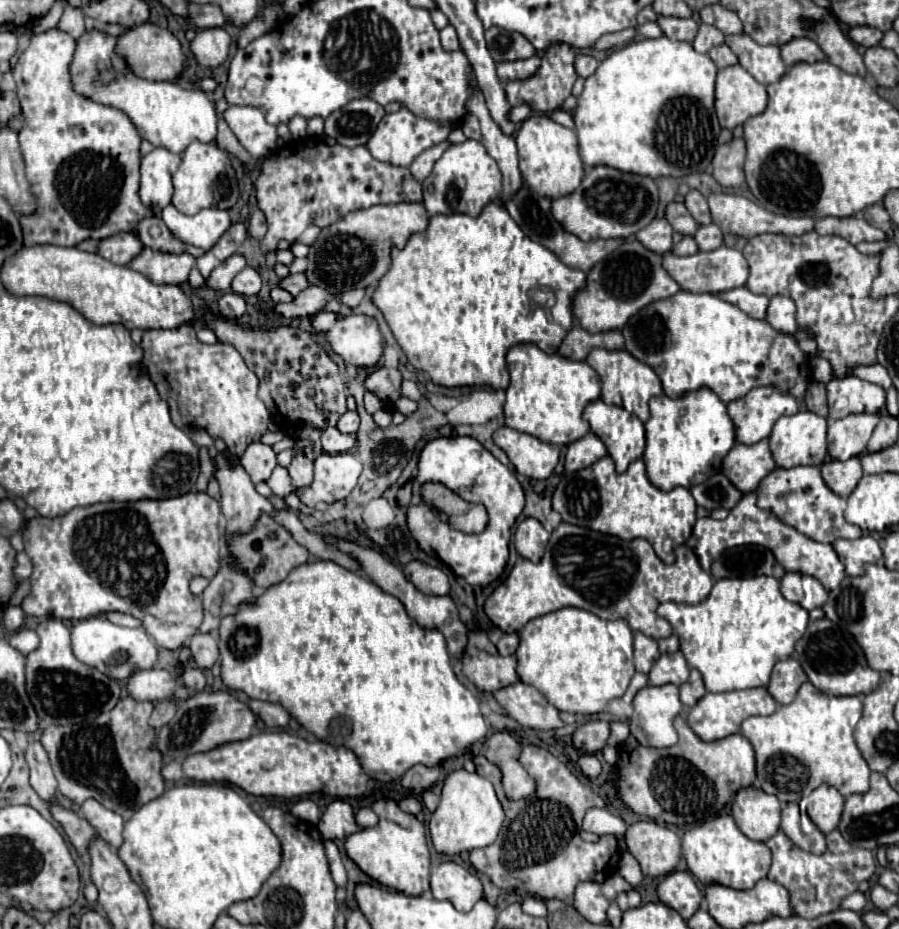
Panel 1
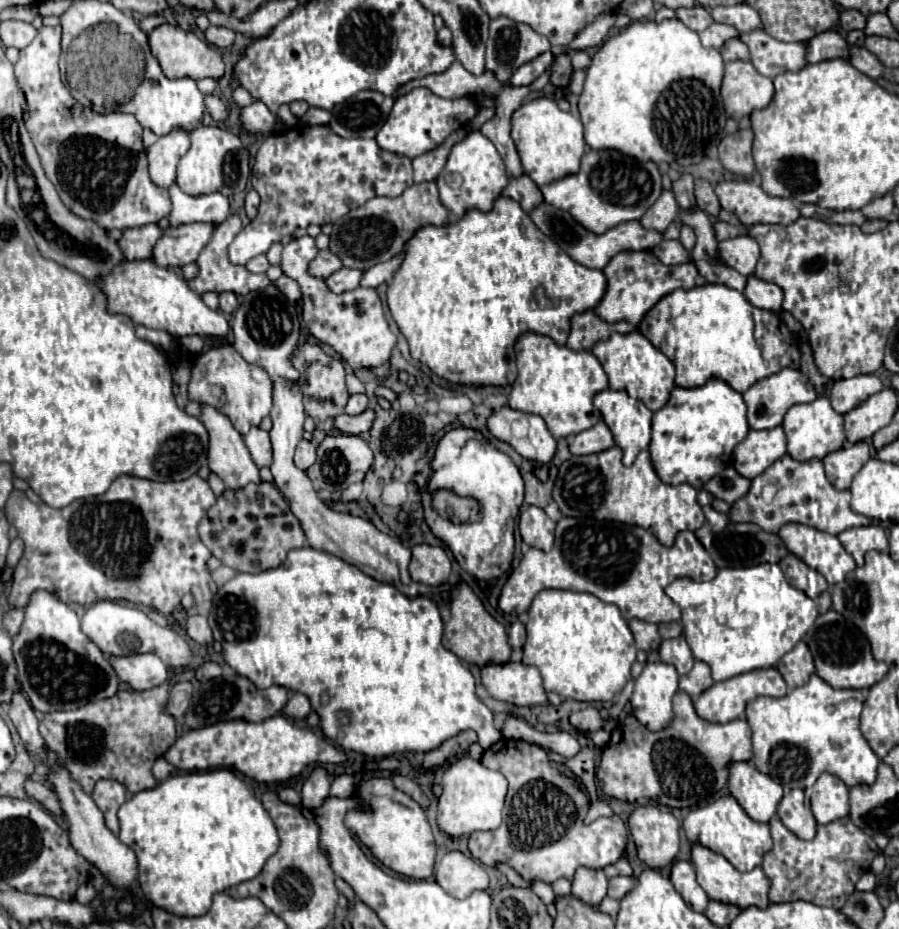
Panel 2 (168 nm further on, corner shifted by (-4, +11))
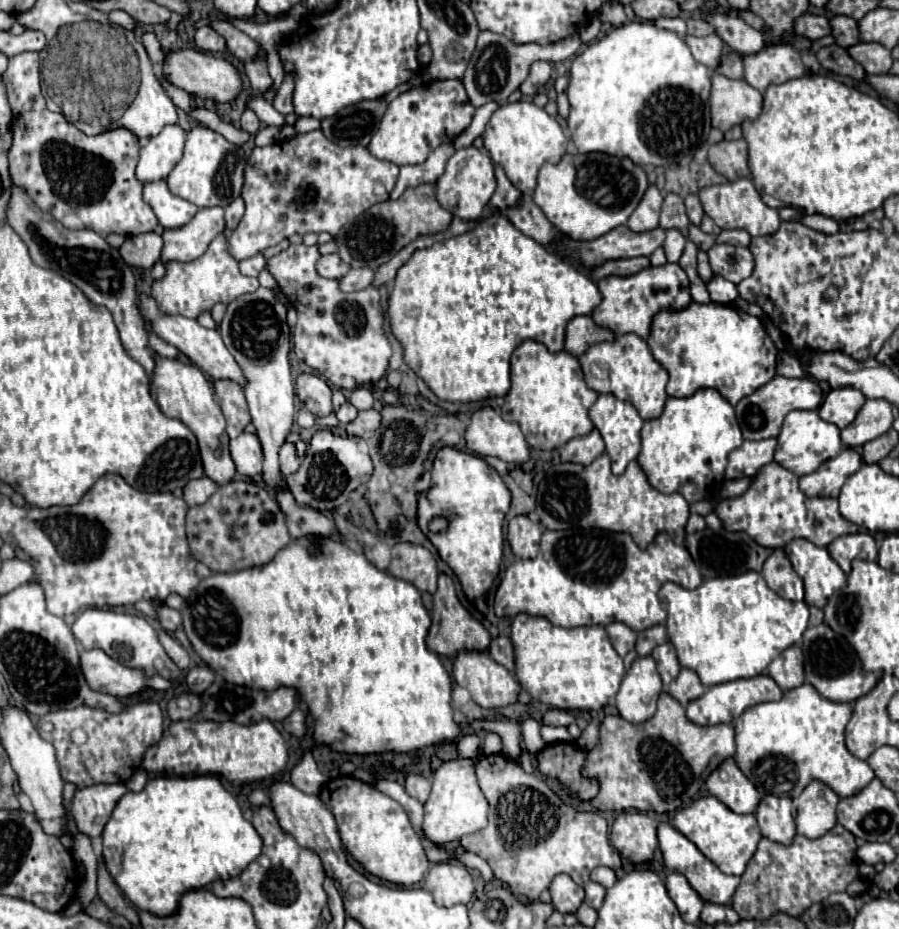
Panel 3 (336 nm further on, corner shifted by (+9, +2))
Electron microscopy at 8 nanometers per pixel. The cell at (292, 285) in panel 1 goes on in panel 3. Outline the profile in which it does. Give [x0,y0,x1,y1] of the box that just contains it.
[319,255,351,279]

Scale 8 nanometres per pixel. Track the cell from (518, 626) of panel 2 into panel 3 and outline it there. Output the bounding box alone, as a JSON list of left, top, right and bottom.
[489,635,515,673]

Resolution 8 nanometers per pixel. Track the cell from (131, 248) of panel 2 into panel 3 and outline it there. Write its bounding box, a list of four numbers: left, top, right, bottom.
[119,233,163,269]

